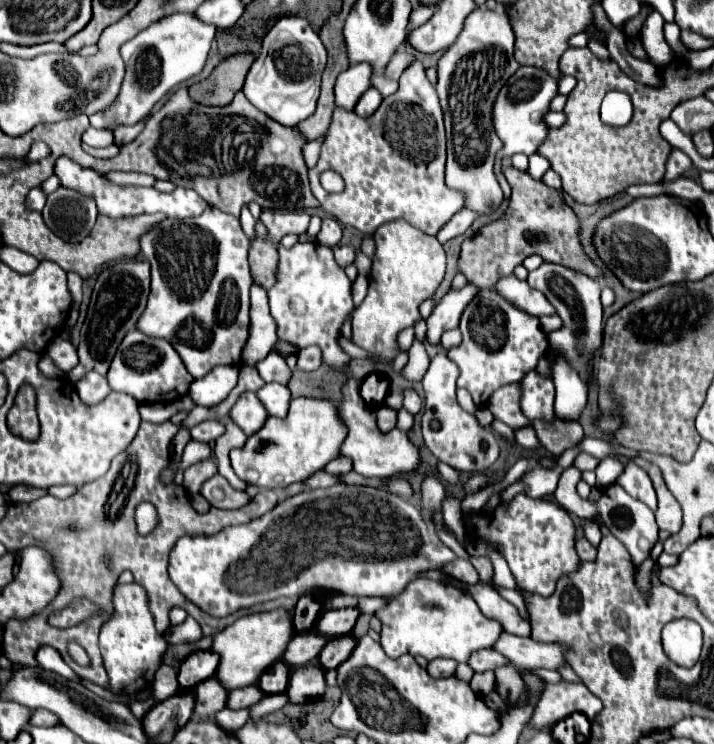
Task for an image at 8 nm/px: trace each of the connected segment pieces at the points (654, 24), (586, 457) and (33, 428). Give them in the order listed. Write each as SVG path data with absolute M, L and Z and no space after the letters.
M651 6L649 14L643 22L643 28L641 28L641 46L647 52L649 62L657 68L667 66L675 58L671 46L667 44L667 40L663 36L663 24L665 24L663 16Z
M584 452L580 454L582 455L578 455L573 462L573 466L575 466L575 468L581 472L591 471L597 468L597 464L599 464L599 460L597 460L597 458L593 458L593 456Z
M23 386L19 390L15 404L9 410L7 424L9 424L11 432L15 432L17 436L25 436L27 440L37 438L39 420L37 420L35 408L33 408L33 388L31 386Z

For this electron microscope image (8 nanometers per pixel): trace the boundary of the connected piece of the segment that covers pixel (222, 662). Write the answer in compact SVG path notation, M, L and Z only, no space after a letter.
M285 610L249 614L249 616L235 620L231 626L221 630L213 638L211 652L219 654L219 666L217 666L215 678L227 690L255 684L261 678L261 674L283 656L291 638L293 638L291 612L285 612Z

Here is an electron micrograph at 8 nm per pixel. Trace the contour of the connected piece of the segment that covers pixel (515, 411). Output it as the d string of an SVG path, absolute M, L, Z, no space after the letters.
M509 384L507 388L499 388L489 398L487 408L495 416L495 420L505 422L513 430L527 426L527 422L523 420L521 408L519 408L519 384Z

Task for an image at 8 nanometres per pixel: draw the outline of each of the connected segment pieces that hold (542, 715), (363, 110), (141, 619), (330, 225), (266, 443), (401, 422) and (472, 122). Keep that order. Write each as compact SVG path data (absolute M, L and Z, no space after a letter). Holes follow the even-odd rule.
M561 680L557 684L543 684L541 694L533 704L533 714L527 722L527 728L549 728L573 712L581 712L593 720L601 708L601 700L593 696L581 682Z
M371 86L371 88L359 98L359 102L355 104L355 112L357 112L359 116L371 116L371 114L379 108L381 100L383 100L383 96L379 94L379 90Z
M117 584L113 592L113 604L115 614L109 622L101 626L99 634L99 648L103 656L105 670L109 674L111 692L131 696L137 692L137 688L145 686L145 680L151 680L157 666L161 666L163 654L167 650L167 640L155 630L153 618L147 608L147 594L139 584Z
M323 218L323 228L321 232L317 234L317 240L319 244L323 246L337 246L339 240L341 240L341 226L335 218Z
M295 398L285 418L269 416L263 428L247 438L243 448L231 450L231 466L241 480L257 488L287 488L289 484L305 482L325 468L331 458L337 458L343 438L345 428L333 402Z
M399 408L397 410L397 428L407 432L411 426L413 426L413 414L405 412L405 408Z
M485 6L475 8L467 18L463 32L455 44L439 60L437 94L445 114L447 128L447 170L445 184L465 196L465 208L477 216L485 216L503 202L503 190L493 174L495 152L499 150L499 138L491 128L491 104L511 74L519 68L513 58L515 34L509 16ZM477 172L479 174L473 174Z

